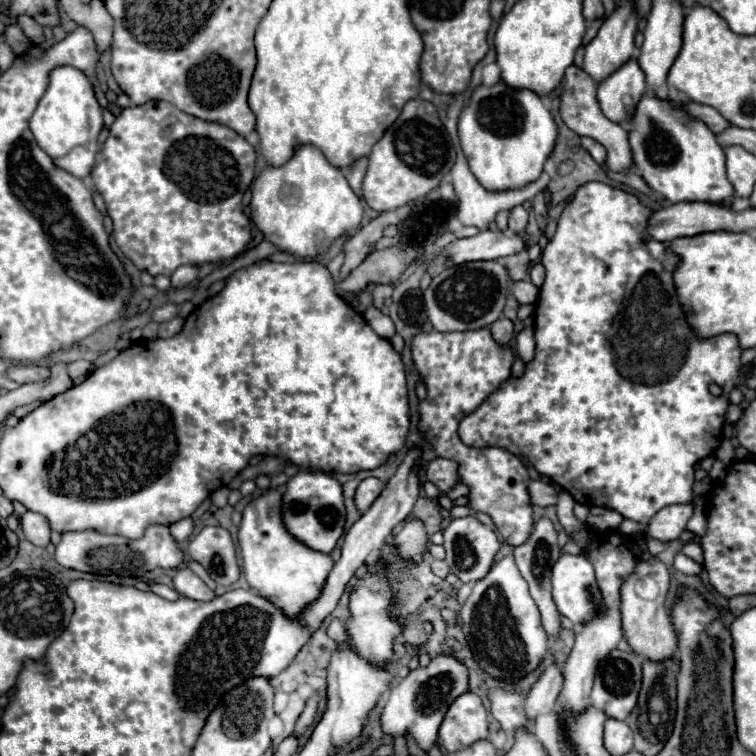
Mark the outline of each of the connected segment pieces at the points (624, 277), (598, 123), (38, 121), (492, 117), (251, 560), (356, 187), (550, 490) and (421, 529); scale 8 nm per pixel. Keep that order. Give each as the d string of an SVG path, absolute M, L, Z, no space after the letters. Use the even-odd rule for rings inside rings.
M587 182L587 184L583 184L583 186L577 188L577 192L573 194L573 200L563 208L563 214L561 214L559 224L557 224L557 232L555 232L555 236L551 238L551 242L547 244L547 248L543 250L543 256L541 256L541 262L543 262L543 266L545 266L545 282L543 282L543 286L541 286L541 294L539 294L539 302L537 302L537 314L535 314L535 340L537 340L535 358L533 358L529 364L525 364L525 372L523 372L521 378L509 378L497 392L493 392L473 414L469 414L467 418L463 418L463 422L459 424L459 436L461 436L461 440L463 440L467 446L477 446L477 448L483 448L483 446L501 446L501 448L507 448L507 450L513 452L515 456L527 458L529 464L531 464L539 474L545 474L545 476L551 478L555 484L559 484L561 488L565 488L571 496L575 496L575 502L587 504L587 506L603 506L603 508L607 506L607 508L611 508L611 510L617 510L623 518L629 518L629 520L635 520L635 522L641 522L641 524L647 524L647 522L653 518L653 514L659 512L659 510L665 508L665 506L671 506L671 504L689 504L689 502L693 500L693 492L691 492L693 480L695 480L695 478L693 478L693 474L695 474L693 466L695 466L695 462L707 458L709 454L713 454L713 452L717 450L717 448L715 448L717 442L719 442L717 436L719 436L721 426L723 426L723 414L725 414L725 410L727 410L729 392L735 388L735 384L737 384L737 380L739 380L739 366L741 366L741 360L739 360L741 348L739 348L737 336L733 336L733 334L721 334L721 336L703 340L703 338L697 338L695 332L685 324L685 316L683 316L683 310L681 310L681 306L679 306L679 302L677 302L677 294L675 294L675 286L673 286L673 274L671 274L673 266L677 264L677 256L675 256L673 252L669 252L669 248L667 248L665 244L655 242L655 240L645 240L645 220L649 220L651 214L653 214L653 212L651 212L649 208L645 208L635 196L631 196L631 194L627 194L627 192L623 192L623 190L611 188L611 186L603 184L603 182ZM711 384L717 386L717 388L721 388L721 392L719 392L719 394L713 394L713 392L711 392L711 388L713 388Z
M569 66L567 72L565 72L563 94L561 94L561 118L579 136L589 136L589 138L601 142L607 148L607 162L605 164L611 172L631 172L635 168L627 130L621 124L613 124L611 120L605 118L605 114L601 112L599 102L597 102L597 84L595 84L595 80L577 66Z
M71 66L55 68L49 76L49 88L29 120L29 128L55 166L67 170L75 178L87 178L95 166L95 156L99 152L97 136L103 128L101 106L89 78Z
M497 82L495 86L479 86L473 92L471 102L459 116L459 140L469 168L473 176L479 180L479 184L491 192L505 192L513 188L523 188L541 176L543 164L555 148L557 126L553 122L553 116L535 92L509 88L507 84Z
M269 490L247 504L239 526L239 546L247 584L287 618L299 618L301 612L321 596L323 584L333 568L329 556L297 544L297 540L281 528L281 494L277 490Z
M361 158L357 160L355 164L351 164L349 168L343 168L343 176L347 178L351 190L361 196L361 182L365 178L365 172L367 172L367 158Z
M531 480L529 482L529 496L531 496L531 504L537 504L537 506L557 504L555 488L547 482L541 482L541 480Z
M407 518L403 526L387 540L389 546L397 550L403 562L421 562L427 552L427 530L419 518Z

